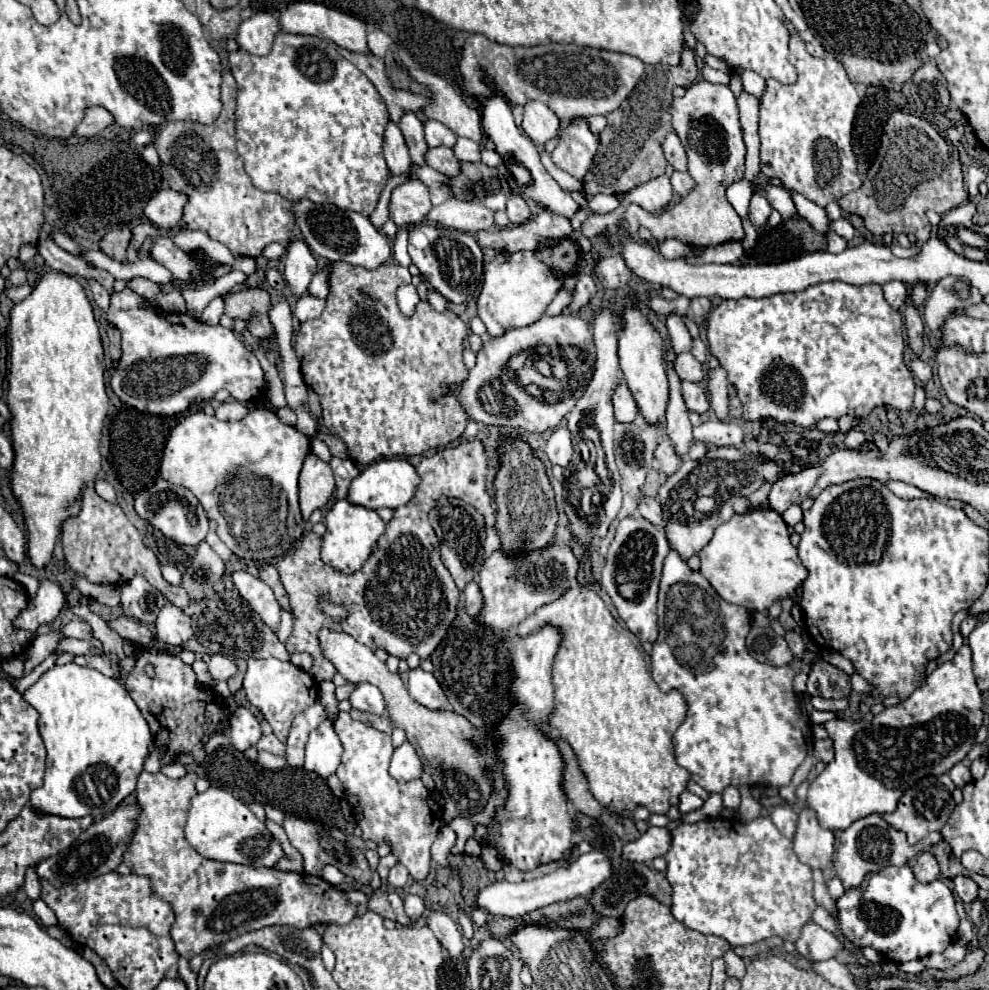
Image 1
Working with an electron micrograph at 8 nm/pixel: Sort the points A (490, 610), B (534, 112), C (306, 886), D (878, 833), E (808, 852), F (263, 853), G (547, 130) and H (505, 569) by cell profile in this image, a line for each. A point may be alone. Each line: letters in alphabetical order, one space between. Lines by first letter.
A H
B G
C
D
E
F

